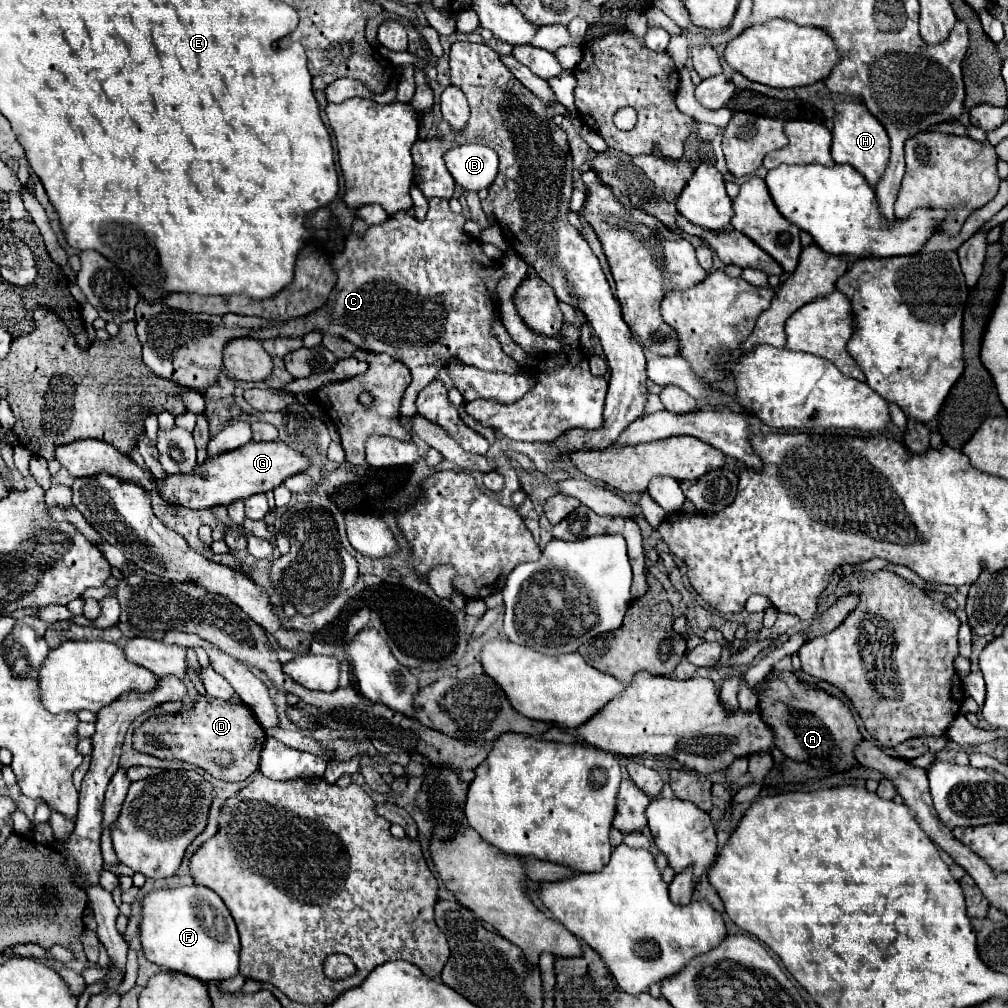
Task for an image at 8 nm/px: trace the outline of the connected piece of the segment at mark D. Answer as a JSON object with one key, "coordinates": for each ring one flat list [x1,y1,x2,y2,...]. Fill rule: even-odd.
{"coordinates":[[196,696,196,704,192,710,198,710,192,714,192,720,188,724,186,732,186,712,176,714,176,716,152,716,148,718,140,728,134,730,132,744,136,750,144,754,152,754,158,758,168,758,168,760,182,760,200,766,202,770,210,772,212,776,226,780,226,782,244,782,258,770,260,762,260,750,264,746,264,730,260,728,256,716,252,710,240,702,240,700,214,700,214,698,204,698],[154,738,162,746,152,744],[216,752,228,752,234,756,234,764,228,768,222,768,216,764,214,754]]}

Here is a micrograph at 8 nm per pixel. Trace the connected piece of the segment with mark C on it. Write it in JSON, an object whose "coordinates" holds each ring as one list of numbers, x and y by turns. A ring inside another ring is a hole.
{"coordinates":[[432,198,428,206,428,216,418,220,408,212,396,212,386,222,378,226,370,226,362,236,350,234,342,250,336,252,330,260,332,270,338,280,330,294,330,300,316,312,288,320,288,322,272,322,264,318,250,318,238,314,224,316,208,316,208,314,172,314,176,310,164,304,144,304,136,306,136,334,142,344,144,364,158,376,172,380,180,386,186,386,196,392,204,392,218,382,218,376,224,368,222,354,230,340,234,338,304,338,306,334,320,330,322,334,332,334,336,338,346,338,356,348,374,354,388,354,394,360,400,360,412,372,412,384,404,392,404,404,400,408,402,416,416,414,416,396,418,392,436,378,436,372,452,360,460,360,466,366,476,366,480,370,490,372,506,372,516,374,520,370,518,362,504,354,502,344,492,332,492,324,500,314,500,296,498,284,506,278,506,272,500,262,488,258,482,250,482,242,464,232,466,218,462,214,454,214,444,198]]}

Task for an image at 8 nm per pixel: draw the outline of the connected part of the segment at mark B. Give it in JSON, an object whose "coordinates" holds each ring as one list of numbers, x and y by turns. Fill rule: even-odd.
{"coordinates":[[464,144,444,154,446,168,464,190,488,188,498,172,498,156,486,144]]}

